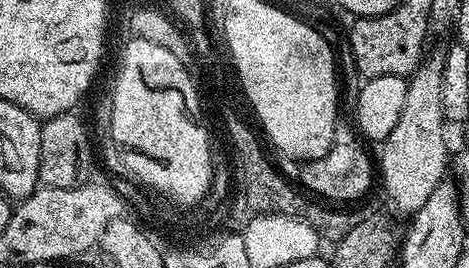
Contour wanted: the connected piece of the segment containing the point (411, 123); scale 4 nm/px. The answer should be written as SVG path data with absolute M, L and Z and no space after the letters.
M428 54L420 62L419 67L407 79L407 92L405 93L405 109L401 109L401 117L397 117L397 125L393 125L393 133L382 140L377 155L377 175L383 178L383 191L391 202L391 207L399 215L410 217L429 201L429 193L437 189L439 183L444 182L449 171L449 155L447 159L447 135L443 132L445 120L441 109L441 73L443 72L443 55Z

